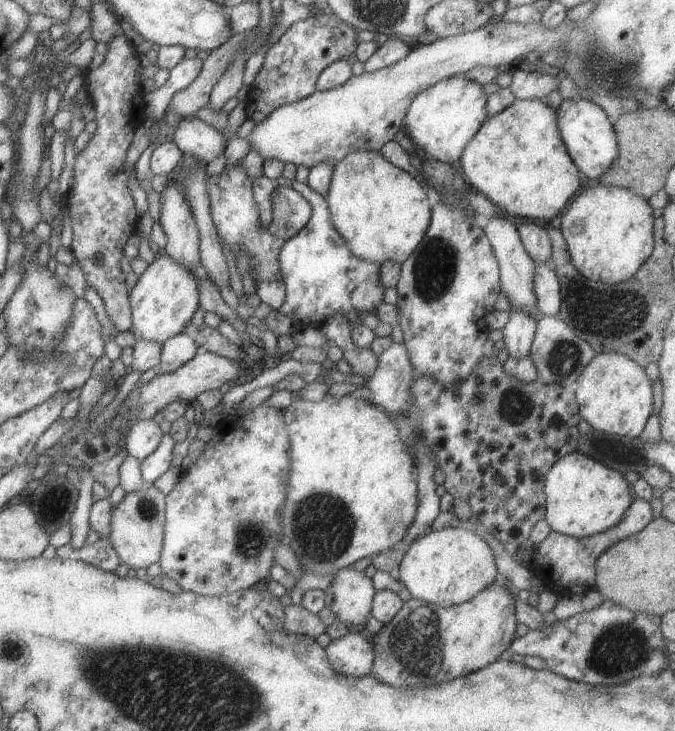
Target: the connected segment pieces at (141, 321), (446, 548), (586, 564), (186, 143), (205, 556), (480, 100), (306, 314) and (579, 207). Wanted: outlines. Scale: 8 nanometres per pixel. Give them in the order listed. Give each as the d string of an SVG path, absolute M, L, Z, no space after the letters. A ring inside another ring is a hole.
M160 251L156 259L148 264L147 269L136 278L136 284L129 290L128 304L130 307L131 327L129 332L137 340L152 341L157 345L163 344L165 340L183 332L187 323L193 317L193 312L198 306L198 274L193 275L184 267L176 264L169 256Z
M458 527L431 531L413 540L400 561L399 579L412 599L443 607L469 601L490 583L499 581L493 554L484 540L468 529Z
M635 498L625 510L622 520L603 533L579 539L551 531L536 546L537 555L532 563L532 573L541 579L546 586L553 589L558 596L582 594L587 590L594 589L594 571L597 558L616 541L640 532L651 520L652 511L649 504L645 500Z
M194 115L181 118L172 142L182 154L209 163L224 152L224 136Z
M263 402L247 412L243 417L236 414L228 418L220 416L213 436L205 442L203 452L199 454L197 460L189 468L181 470L179 481L171 492L164 496L163 546L158 561L163 576L169 577L183 591L190 591L197 595L225 595L263 583L264 578L271 574L269 566L274 564L272 549L278 543L283 543L280 536L277 510L281 509L281 502L283 502L283 496L285 496L286 492L285 480L287 479L287 472L289 472L288 447L288 433L285 422L282 420L282 410L275 409Z
M461 75L445 78L411 99L403 117L403 130L415 149L439 162L451 164L459 160L467 141L487 120L485 102L487 95L479 82Z
M261 174L252 182L252 198L258 213L258 224L267 229L272 222L270 197L278 187L288 187L298 192L309 203L311 214L305 226L298 230L292 238L285 240L278 251L277 261L280 278L285 288L283 305L280 313L292 320L293 329L300 331L306 326L318 327L329 316L341 314L349 320L347 331L353 326L363 324L360 320L362 312L374 312L377 302L383 300L385 286L381 286L377 262L367 262L353 256L337 230L333 228L327 202L317 192L313 192L307 183L289 181L285 178L269 179Z
M599 183L573 198L561 216L559 229L571 262L579 274L590 281L611 285L629 280L639 270L654 246L653 209L646 201L631 190L618 186L601 186ZM577 222L583 226L579 234L573 231Z

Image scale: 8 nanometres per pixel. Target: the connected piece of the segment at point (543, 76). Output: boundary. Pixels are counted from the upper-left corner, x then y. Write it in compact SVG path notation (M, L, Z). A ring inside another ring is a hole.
M514 65L511 69L511 84L508 87L515 99L545 100L558 84L559 80L555 76L539 70L520 70Z

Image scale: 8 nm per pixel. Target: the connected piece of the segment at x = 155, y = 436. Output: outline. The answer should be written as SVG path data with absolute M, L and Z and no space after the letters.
M152 419L138 421L128 428L124 448L137 461L145 459L159 445L162 432Z

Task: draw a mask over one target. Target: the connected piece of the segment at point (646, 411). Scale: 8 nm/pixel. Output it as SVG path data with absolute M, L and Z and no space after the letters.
M614 352L594 353L589 364L579 374L572 391L580 418L592 429L633 439L641 434L651 415L651 385L652 382L647 378L644 368L625 355Z

